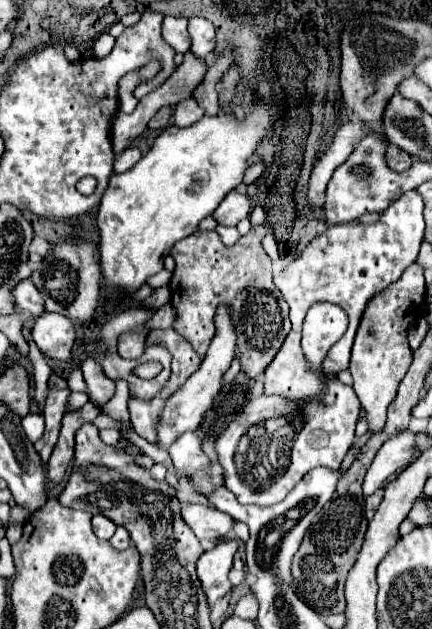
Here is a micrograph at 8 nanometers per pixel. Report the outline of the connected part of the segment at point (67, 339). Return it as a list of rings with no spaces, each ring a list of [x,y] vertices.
[[[44,313],[36,319],[32,337],[42,353],[50,359],[70,361],[70,349],[74,343],[74,323],[58,313]]]

